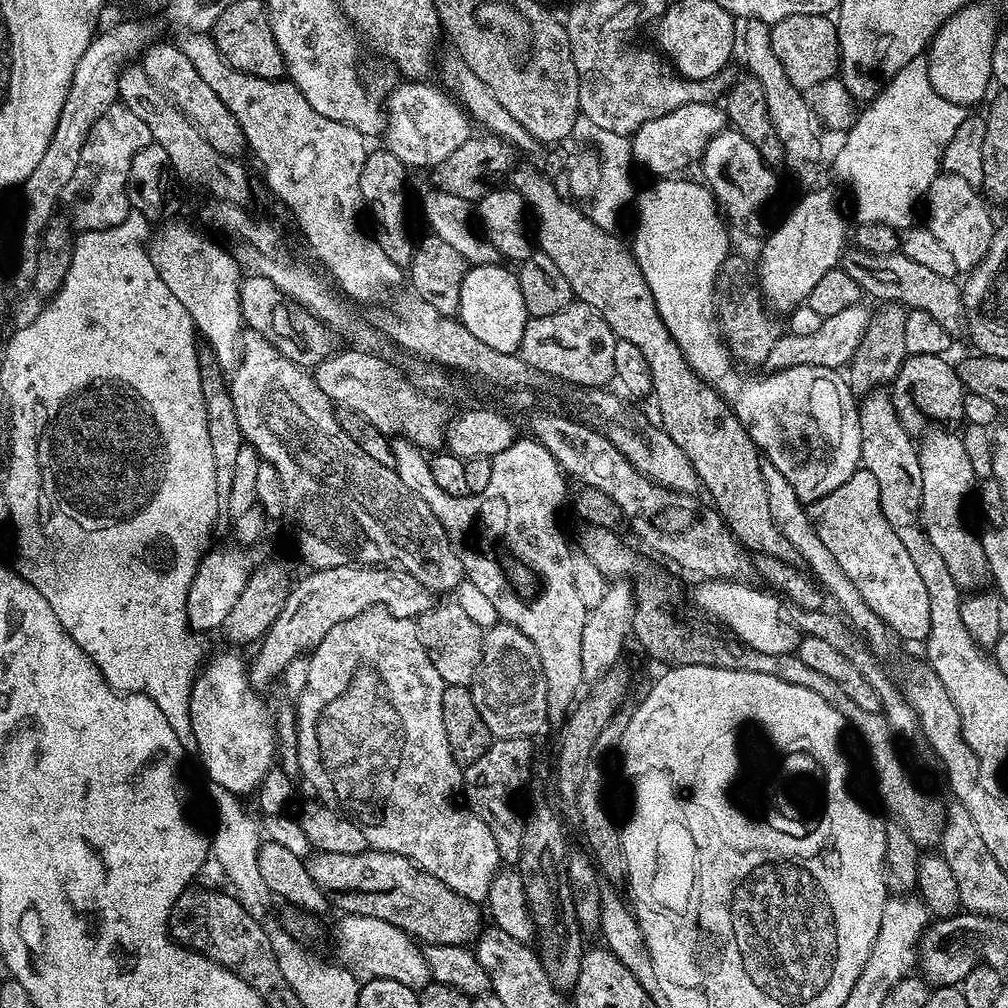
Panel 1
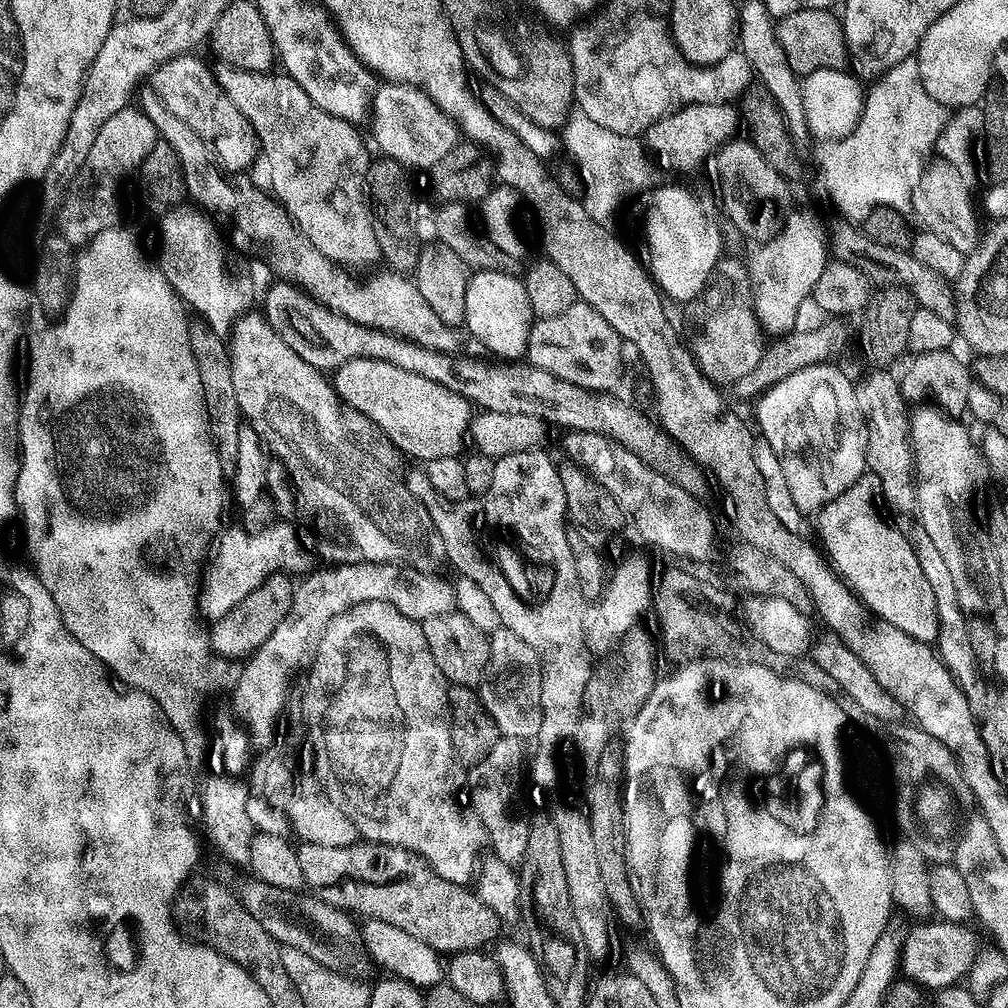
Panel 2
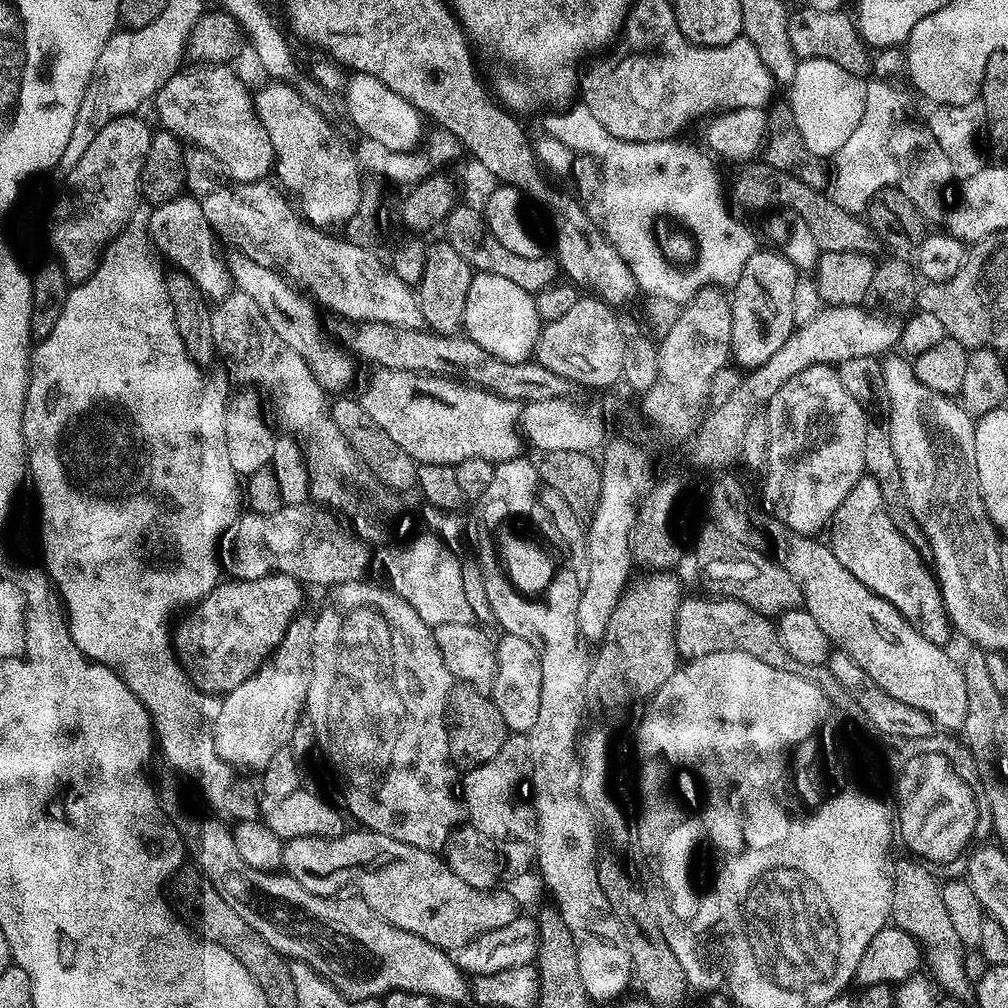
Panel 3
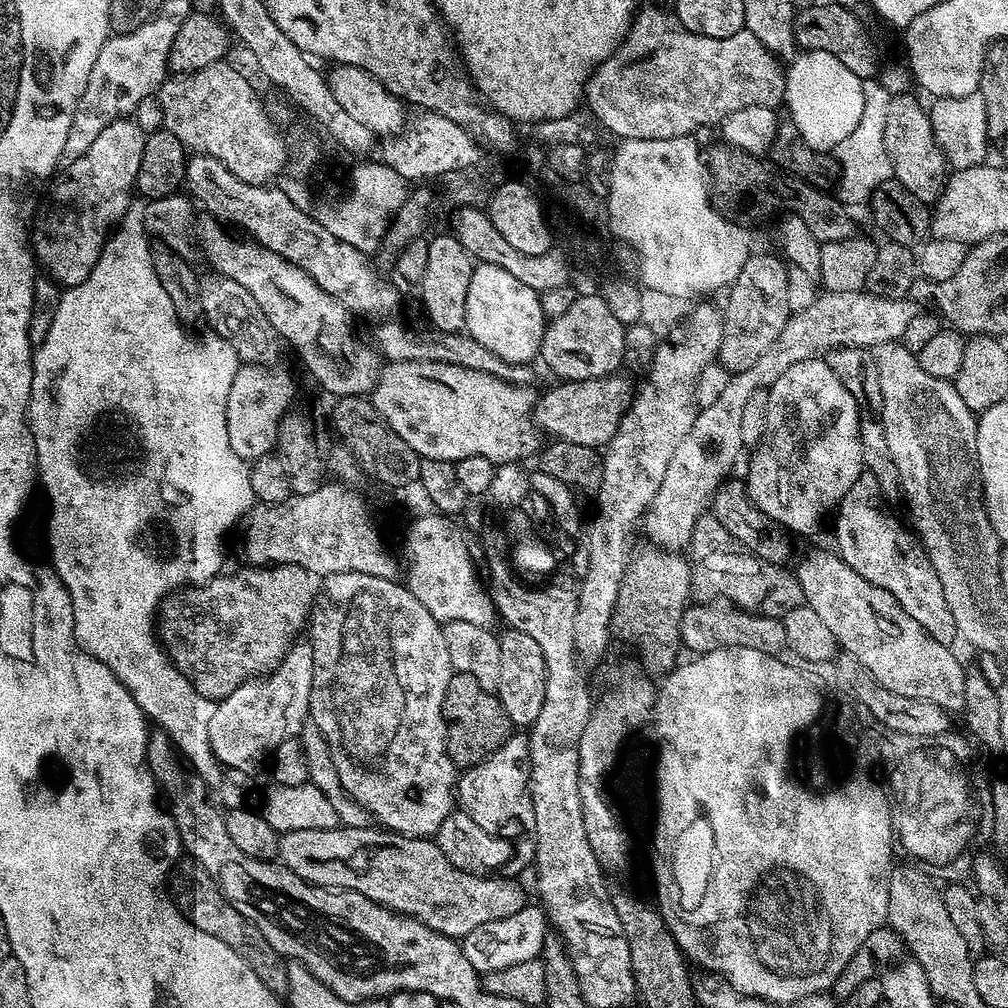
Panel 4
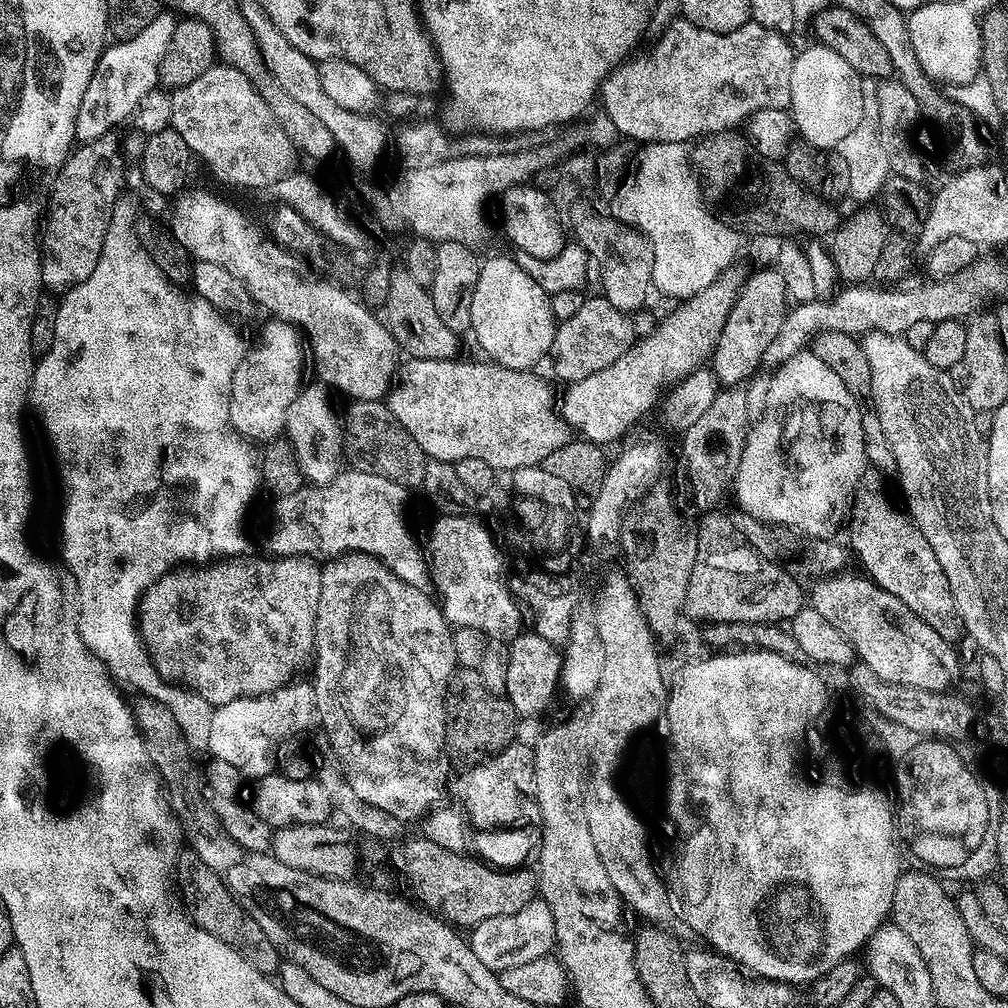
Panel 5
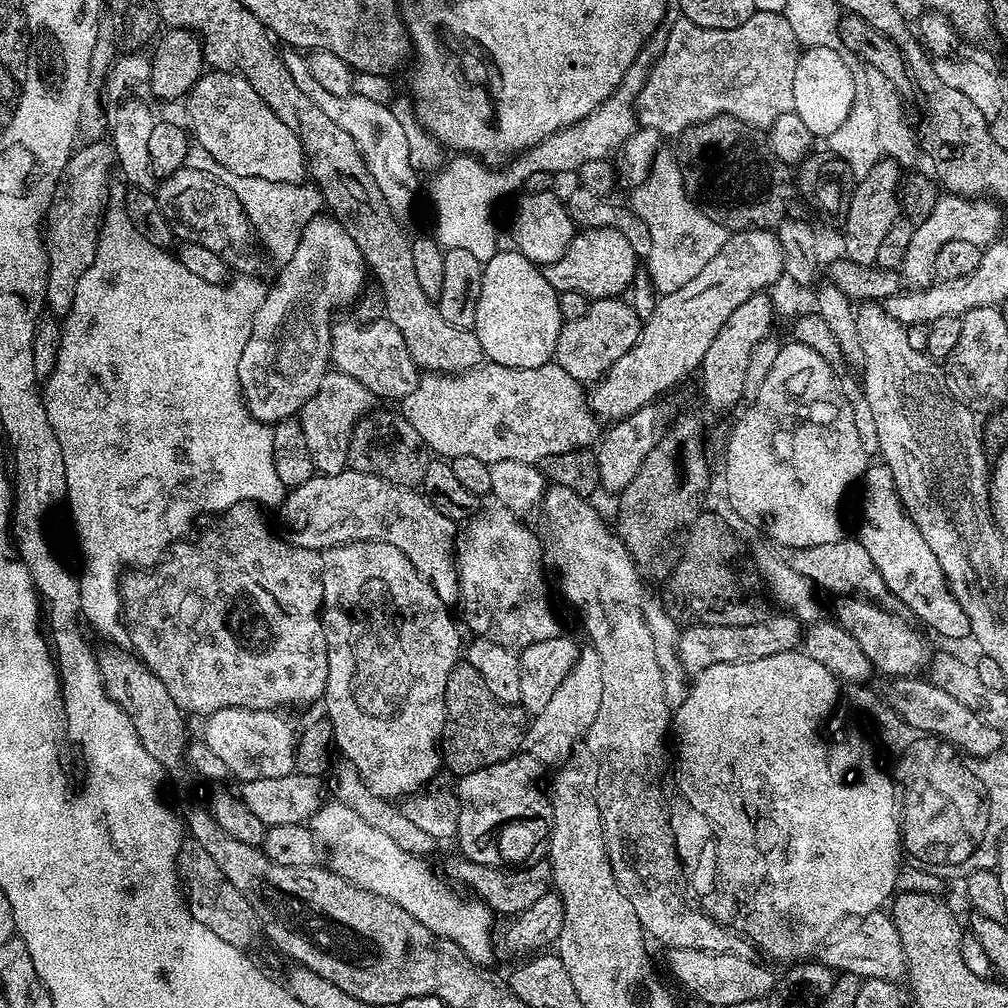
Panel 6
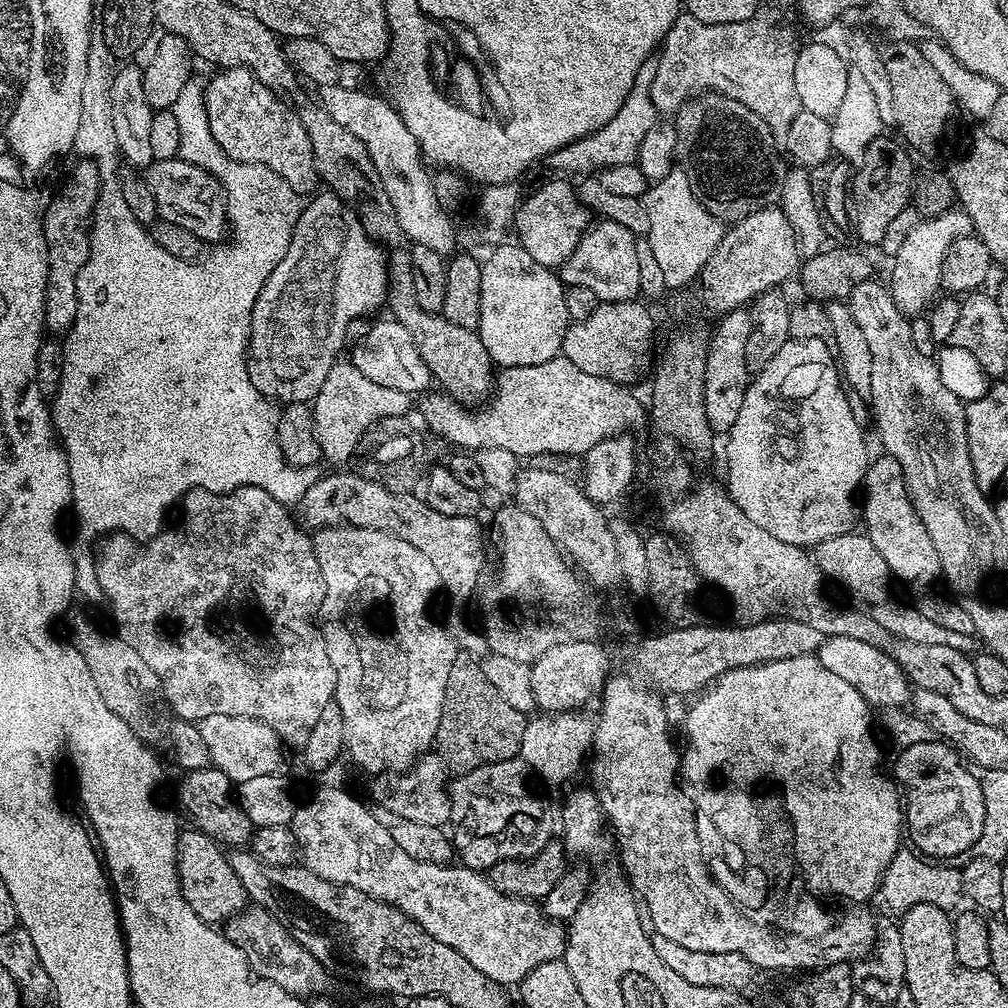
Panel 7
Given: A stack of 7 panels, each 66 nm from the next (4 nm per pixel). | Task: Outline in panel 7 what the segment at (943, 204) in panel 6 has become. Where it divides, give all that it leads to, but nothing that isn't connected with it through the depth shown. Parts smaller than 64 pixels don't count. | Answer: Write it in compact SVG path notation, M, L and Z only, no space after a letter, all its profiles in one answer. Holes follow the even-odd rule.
M951 208L943 214L925 217L910 230L898 254L892 258L892 270L888 289L895 305L905 316L923 313L937 297L941 282L942 261L950 246L960 237L973 235L972 222L966 213L958 208Z

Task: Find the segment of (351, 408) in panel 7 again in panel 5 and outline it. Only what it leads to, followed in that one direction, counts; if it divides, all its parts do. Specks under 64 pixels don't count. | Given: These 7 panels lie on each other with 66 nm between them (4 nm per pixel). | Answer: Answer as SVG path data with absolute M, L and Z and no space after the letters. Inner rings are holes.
M313 380L301 387L285 416L285 435L296 452L296 460L303 477L314 486L329 485L342 471L344 464L344 430L339 411L335 410L328 384Z

